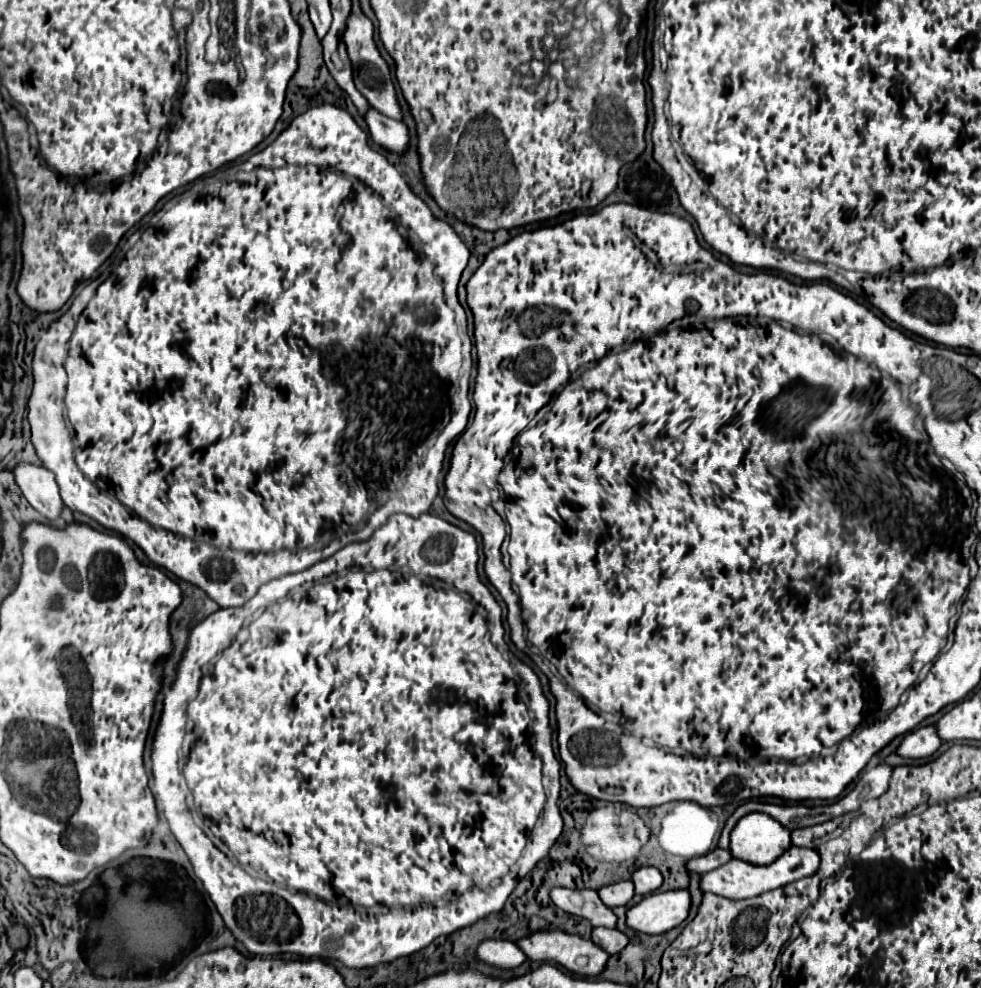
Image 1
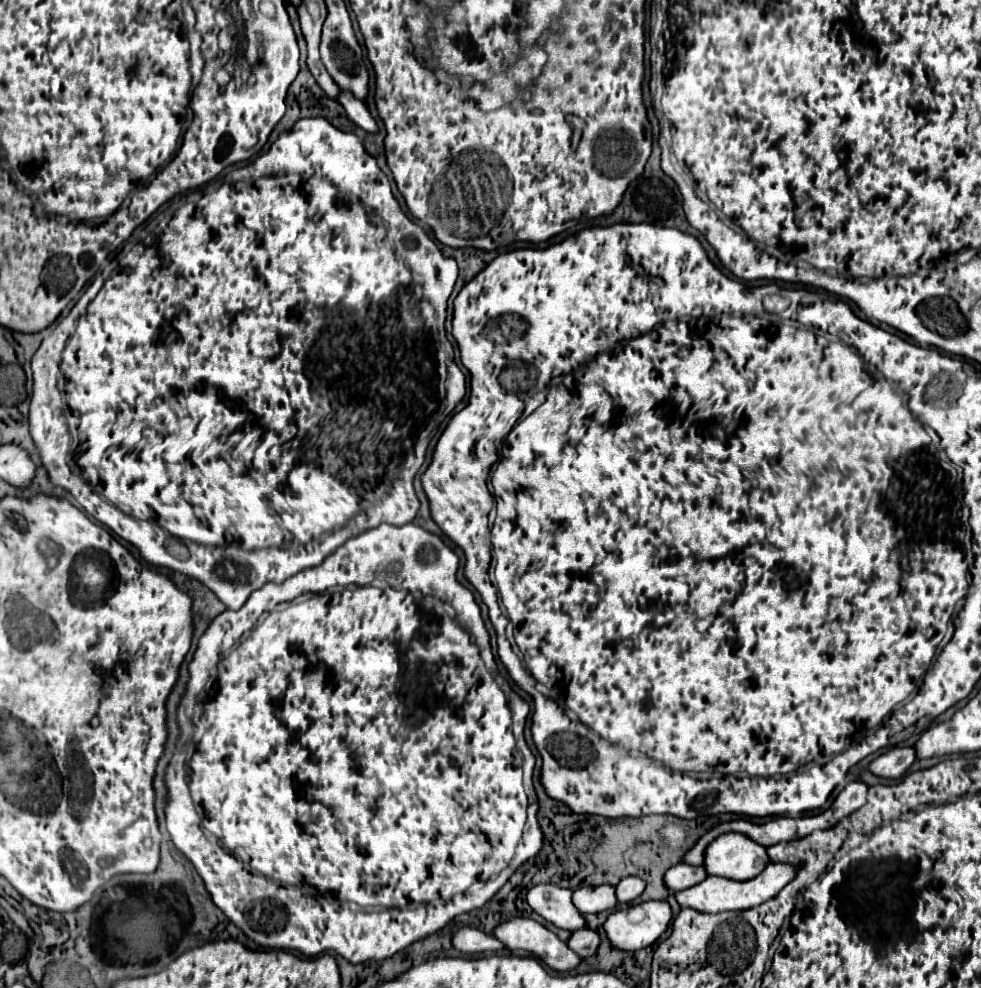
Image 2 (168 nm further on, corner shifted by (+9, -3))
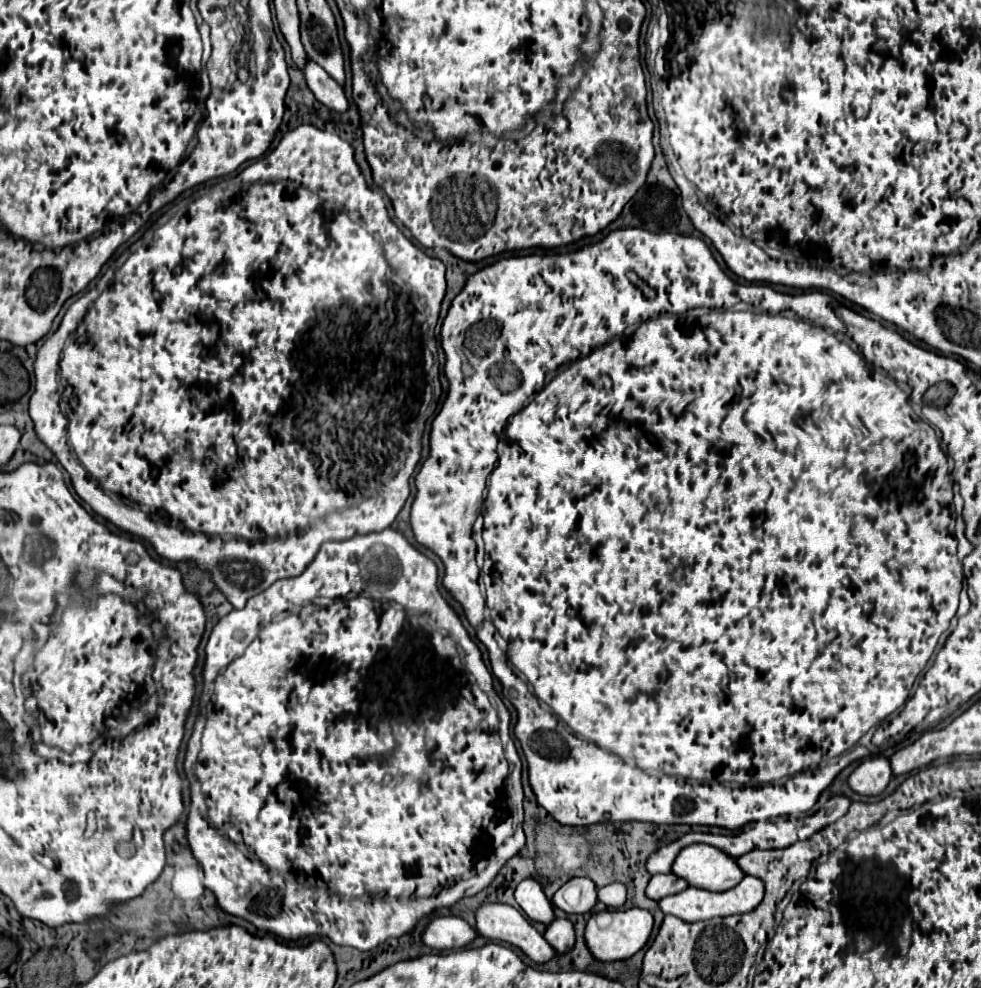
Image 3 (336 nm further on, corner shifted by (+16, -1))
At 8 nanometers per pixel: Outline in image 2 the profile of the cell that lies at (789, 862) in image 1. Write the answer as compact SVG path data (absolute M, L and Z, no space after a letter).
M769 863L761 875L747 879L747 881L735 881L725 877L707 877L703 883L697 883L695 887L687 887L679 893L675 893L681 907L691 907L703 913L721 913L721 911L741 911L755 905L761 905L769 899L773 899L789 881L795 879L799 867L791 863Z

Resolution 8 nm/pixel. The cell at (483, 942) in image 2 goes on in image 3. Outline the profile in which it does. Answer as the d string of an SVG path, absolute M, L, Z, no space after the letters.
M454 915L434 917L422 931L422 943L438 951L464 947L474 937L476 937L476 931L464 919Z

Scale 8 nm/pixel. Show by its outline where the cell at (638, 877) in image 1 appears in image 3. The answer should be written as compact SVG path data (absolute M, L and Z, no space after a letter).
M610 883L602 889L598 889L598 901L602 901L608 907L622 907L626 901L626 887L622 883Z

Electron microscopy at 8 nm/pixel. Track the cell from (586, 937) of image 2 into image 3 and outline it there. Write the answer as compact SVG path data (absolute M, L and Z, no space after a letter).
M556 919L546 927L544 939L562 955L574 947L574 925L568 919Z

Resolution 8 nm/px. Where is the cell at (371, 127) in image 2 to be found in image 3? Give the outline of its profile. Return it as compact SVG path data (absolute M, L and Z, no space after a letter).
M308 59L306 67L304 67L304 77L306 77L310 91L322 105L326 105L338 113L344 113L348 109L348 99L344 95L344 89L336 81L332 81L332 77L328 77L328 73L324 69L320 69L320 65L316 65L314 61Z

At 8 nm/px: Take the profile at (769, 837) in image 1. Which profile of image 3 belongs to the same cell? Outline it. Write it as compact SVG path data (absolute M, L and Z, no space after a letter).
M708 845L684 847L672 865L672 873L688 881L690 887L708 889L714 893L732 889L744 877L736 865L736 859Z

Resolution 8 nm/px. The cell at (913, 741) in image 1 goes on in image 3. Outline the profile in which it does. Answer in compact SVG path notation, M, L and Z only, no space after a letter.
M868 757L852 771L852 775L848 777L848 785L858 795L876 797L886 789L890 779L890 761L886 757Z

